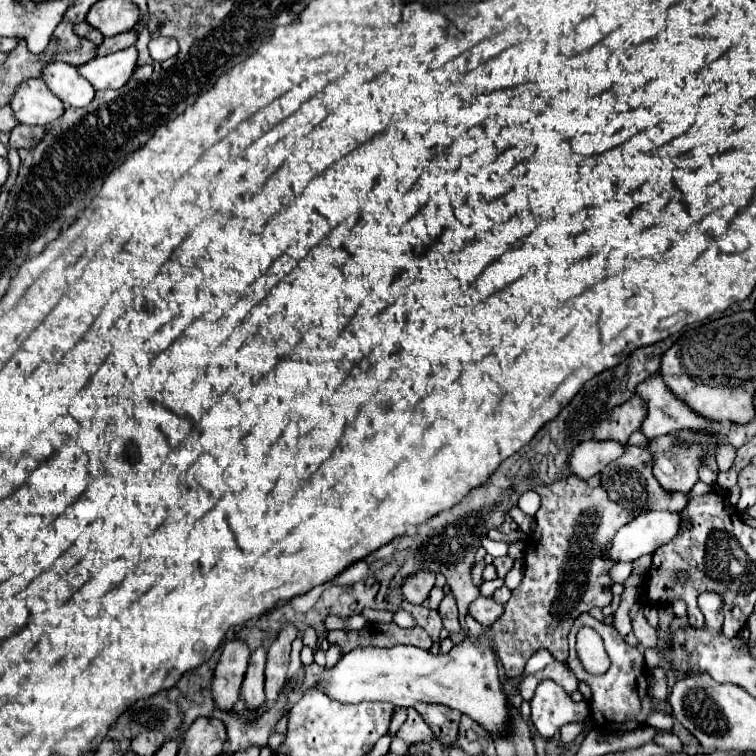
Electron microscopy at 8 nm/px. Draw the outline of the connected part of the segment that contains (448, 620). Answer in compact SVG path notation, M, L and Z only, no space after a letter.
M448 591L438 607L438 613L442 617L444 627L448 629L448 633L452 631L460 631L460 623L458 623L458 609L456 609L456 599L452 595L452 591Z

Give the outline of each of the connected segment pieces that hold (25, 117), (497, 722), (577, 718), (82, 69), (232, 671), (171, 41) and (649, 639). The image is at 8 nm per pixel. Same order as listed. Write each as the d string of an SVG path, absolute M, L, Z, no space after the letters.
M26 79L14 91L10 109L22 125L48 125L64 111L64 103L48 91L42 79Z
M488 635L480 637L466 637L462 643L454 645L448 655L432 655L430 651L396 645L392 649L378 649L378 647L356 647L344 653L336 665L322 667L320 679L316 689L324 691L330 699L340 703L362 703L362 701L388 701L396 707L412 707L416 701L426 703L442 703L460 713L470 715L476 723L480 723L490 735L504 733L508 727L508 697L502 693L502 685L498 681L498 667L496 667L496 651L492 647L492 639Z
M544 679L538 685L530 705L532 705L532 723L534 723L534 727L538 729L538 733L542 737L552 737L566 723L584 723L588 719L588 715L590 715L586 701L578 701L578 703L572 701L572 697L552 679Z
M128 47L104 57L94 57L88 63L76 67L78 73L92 83L96 91L100 89L120 89L132 77L136 67L136 49Z
M240 637L224 645L212 683L214 701L224 711L232 709L240 697L240 687L244 681L244 673L248 669L248 659L250 659L250 649Z
M154 37L154 39L150 41L148 49L150 49L152 59L158 61L158 63L162 63L162 61L174 57L174 55L178 53L180 45L178 45L178 41L176 41L174 37Z
M634 605L634 609L630 611L630 619L638 641L644 647L654 647L658 643L658 633L642 615L642 605Z

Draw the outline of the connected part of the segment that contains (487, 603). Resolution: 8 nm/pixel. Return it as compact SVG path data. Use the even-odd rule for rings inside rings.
M478 597L478 599L474 599L472 603L470 603L470 607L468 607L468 613L478 621L478 623L482 623L482 625L492 625L496 619L498 619L498 615L502 613L502 605L500 603L496 603L492 597Z

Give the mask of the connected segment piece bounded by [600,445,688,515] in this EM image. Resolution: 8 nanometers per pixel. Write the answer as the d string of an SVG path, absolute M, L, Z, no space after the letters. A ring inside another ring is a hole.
M626 445L624 455L604 467L604 471L600 473L600 485L608 493L610 501L618 503L620 507L624 507L628 511L636 511L638 515L642 515L646 511L680 513L688 499L686 495L668 493L664 487L660 487L660 483L652 475L652 455L646 449L634 447L634 445Z

